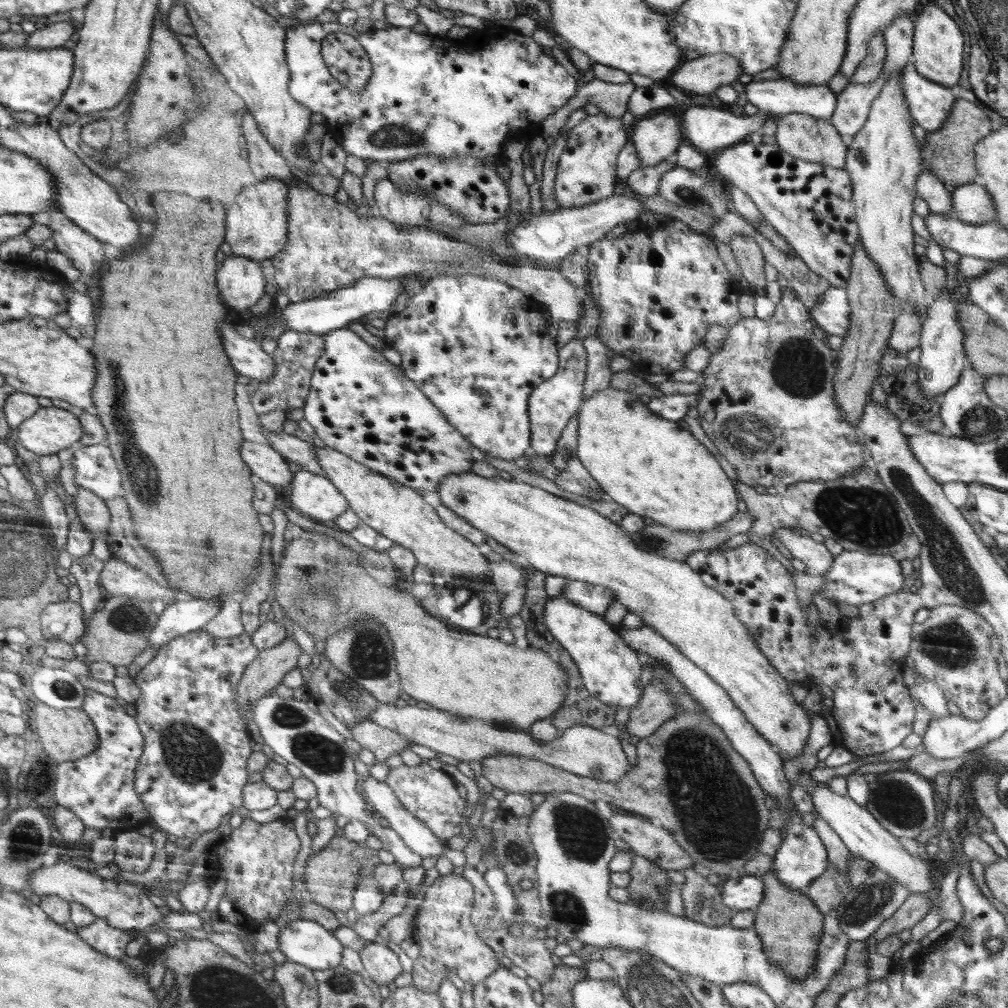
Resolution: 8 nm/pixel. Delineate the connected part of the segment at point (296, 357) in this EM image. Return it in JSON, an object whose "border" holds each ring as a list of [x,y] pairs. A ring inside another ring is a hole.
{"border":[[[290,330],[284,332],[277,340],[273,354],[275,373],[270,380],[262,380],[258,389],[251,395],[252,406],[256,416],[282,410],[290,412],[306,404],[310,392],[311,378],[318,358],[324,352],[323,335],[310,332]]]}

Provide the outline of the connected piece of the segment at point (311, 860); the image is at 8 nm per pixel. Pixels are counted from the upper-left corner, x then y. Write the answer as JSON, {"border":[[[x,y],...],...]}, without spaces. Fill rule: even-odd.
{"border":[[[335,835],[322,850],[310,855],[305,866],[305,884],[312,901],[333,911],[348,911],[354,908],[354,892],[360,881],[374,876],[376,868],[382,864],[378,850],[365,842],[354,842]]]}

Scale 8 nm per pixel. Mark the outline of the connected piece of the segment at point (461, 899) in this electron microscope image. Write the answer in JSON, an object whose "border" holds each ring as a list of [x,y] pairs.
{"border":[[[450,873],[439,877],[429,886],[424,894],[424,901],[415,914],[414,926],[411,931],[412,937],[420,946],[419,956],[413,962],[413,987],[424,993],[438,993],[442,983],[447,980],[447,970],[454,970],[466,984],[472,986],[486,980],[498,969],[498,962],[494,958],[494,951],[490,950],[483,940],[478,938],[476,926],[472,926],[470,917],[471,909],[474,908],[474,886],[473,883],[461,874]]]}

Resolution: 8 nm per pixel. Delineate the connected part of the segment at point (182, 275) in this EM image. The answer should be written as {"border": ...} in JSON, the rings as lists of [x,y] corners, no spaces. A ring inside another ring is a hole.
{"border":[[[178,192],[156,193],[152,202],[160,216],[160,230],[154,234],[156,238],[148,238],[144,250],[132,250],[132,254],[126,254],[124,258],[105,262],[108,268],[101,274],[104,296],[98,303],[96,344],[90,342],[90,349],[96,350],[95,356],[100,360],[96,408],[107,426],[109,445],[123,471],[126,498],[139,539],[161,560],[182,597],[218,599],[225,603],[230,595],[239,599],[242,592],[248,592],[265,534],[258,522],[258,511],[252,508],[255,494],[250,467],[240,458],[240,446],[244,442],[237,401],[240,374],[223,339],[222,322],[228,316],[228,308],[224,306],[226,301],[219,287],[218,252],[227,242],[228,211],[224,205],[211,203]]]}

